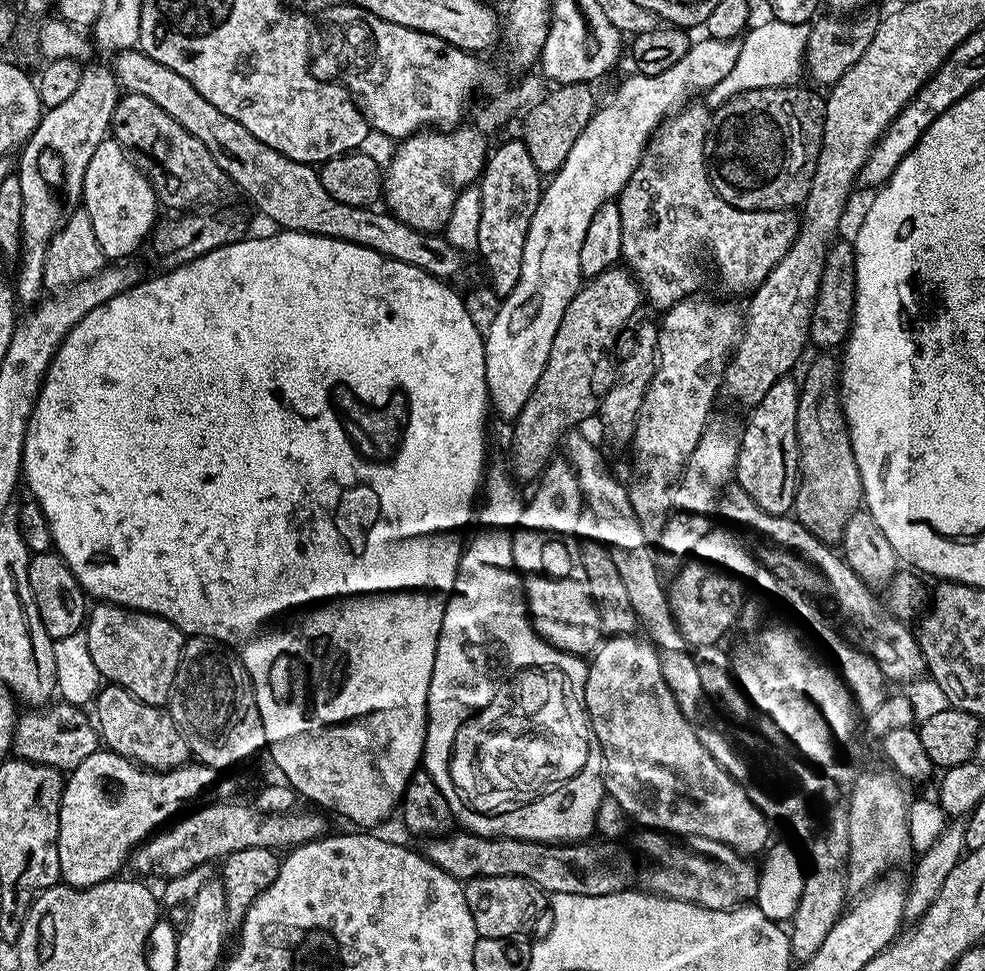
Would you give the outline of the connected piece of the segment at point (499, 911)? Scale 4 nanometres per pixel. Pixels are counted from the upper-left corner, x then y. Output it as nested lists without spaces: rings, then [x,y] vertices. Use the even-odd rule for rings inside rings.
[[[475,876],[473,880],[464,884],[466,894],[466,906],[470,906],[470,914],[474,918],[477,937],[498,938],[499,940],[511,941],[512,936],[524,932],[540,916],[540,911],[545,911],[546,894],[534,882],[517,876]]]

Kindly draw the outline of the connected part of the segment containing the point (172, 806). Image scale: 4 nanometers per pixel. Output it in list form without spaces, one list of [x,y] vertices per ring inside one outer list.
[[[101,750],[90,754],[82,766],[67,773],[64,781],[58,814],[61,881],[72,888],[89,888],[113,879],[134,849],[177,814],[195,805],[199,796],[211,790],[216,776],[217,769],[199,762],[153,772],[117,752]]]

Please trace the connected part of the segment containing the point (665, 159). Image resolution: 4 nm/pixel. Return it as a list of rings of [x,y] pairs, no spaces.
[[[692,102],[680,109],[679,112],[668,117],[659,128],[656,129],[651,140],[648,141],[648,147],[645,148],[643,156],[640,157],[638,166],[634,170],[634,174],[630,174],[630,182],[626,182],[626,186],[620,191],[618,203],[620,205],[620,213],[622,214],[622,260],[629,272],[636,277],[636,283],[639,284],[640,290],[645,301],[648,300],[654,307],[659,310],[667,310],[672,308],[680,300],[686,300],[689,296],[695,296],[703,293],[704,288],[708,288],[711,284],[717,284],[720,288],[725,288],[728,292],[745,292],[751,293],[759,288],[760,283],[767,278],[770,270],[774,270],[774,266],[778,266],[778,262],[782,262],[782,258],[786,258],[786,254],[790,250],[790,246],[794,242],[794,238],[800,233],[800,220],[797,213],[792,210],[770,210],[769,212],[751,212],[750,210],[742,210],[730,206],[730,202],[726,202],[714,190],[712,180],[708,176],[708,166],[705,157],[702,155],[702,138],[707,137],[708,125],[710,123],[710,112],[703,103]]]

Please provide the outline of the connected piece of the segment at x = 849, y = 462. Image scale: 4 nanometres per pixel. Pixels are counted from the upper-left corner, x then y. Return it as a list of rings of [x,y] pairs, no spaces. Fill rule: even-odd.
[[[816,354],[812,365],[799,381],[798,450],[800,451],[800,485],[796,488],[794,515],[824,544],[839,545],[846,524],[855,512],[861,511],[864,487],[854,458],[848,423],[840,401],[841,361],[832,354]]]

